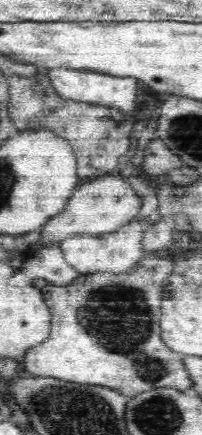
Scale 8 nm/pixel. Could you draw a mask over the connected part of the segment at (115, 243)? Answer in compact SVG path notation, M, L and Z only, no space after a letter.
M132 220L126 224L120 225L118 229L96 235L86 233L67 236L58 243L63 251L66 261L72 267L75 267L81 274L92 271L122 271L123 268L130 267L136 259L143 256L140 250L140 239L144 231L144 224L139 220Z

